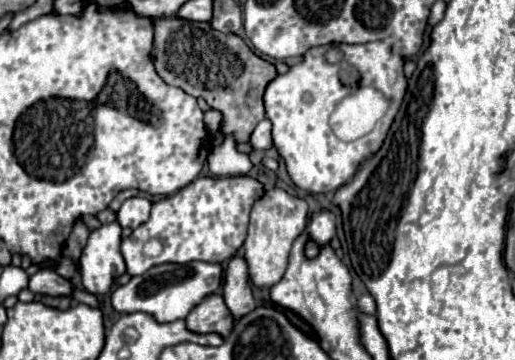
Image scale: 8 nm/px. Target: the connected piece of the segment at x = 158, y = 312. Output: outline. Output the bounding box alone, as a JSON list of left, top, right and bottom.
[110,261,222,323]

